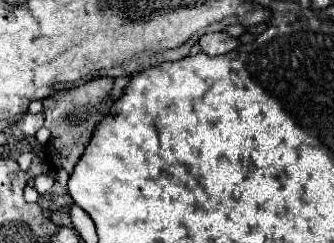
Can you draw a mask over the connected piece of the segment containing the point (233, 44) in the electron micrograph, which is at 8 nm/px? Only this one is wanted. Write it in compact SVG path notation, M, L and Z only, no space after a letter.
M219 32L219 34L207 34L207 36L201 36L197 40L197 44L201 46L201 50L207 54L207 56L221 56L221 54L227 54L231 52L233 48L237 48L237 40L227 36L225 32Z

